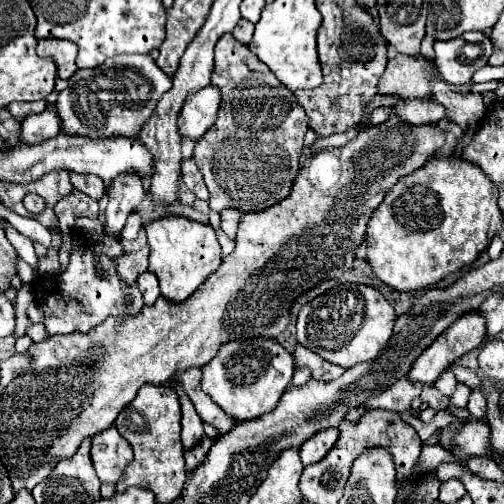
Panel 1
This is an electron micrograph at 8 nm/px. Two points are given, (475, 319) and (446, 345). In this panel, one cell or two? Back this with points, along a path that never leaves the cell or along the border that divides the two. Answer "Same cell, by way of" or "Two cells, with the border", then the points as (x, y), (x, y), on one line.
Same cell, by way of (459, 331)

